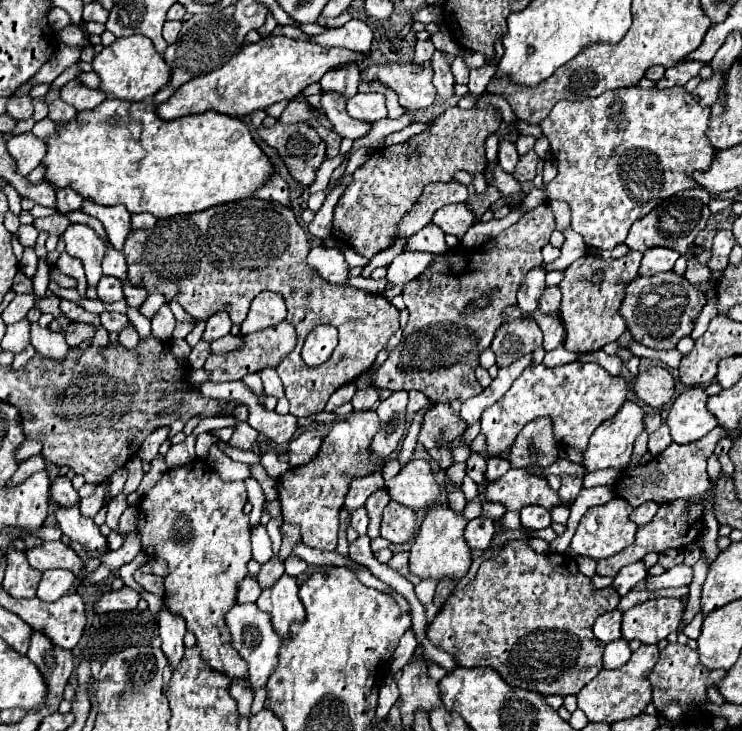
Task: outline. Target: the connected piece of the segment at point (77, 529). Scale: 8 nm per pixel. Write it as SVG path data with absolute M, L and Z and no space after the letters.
M78 504L68 506L68 508L58 508L56 510L56 520L60 530L70 538L80 542L86 550L96 550L100 554L108 552L106 548L106 538L100 534L98 526L94 524L92 518L86 518L80 514Z

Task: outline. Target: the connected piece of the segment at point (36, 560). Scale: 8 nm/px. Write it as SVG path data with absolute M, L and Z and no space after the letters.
M44 542L38 548L26 550L26 558L30 562L32 568L46 572L52 568L64 568L70 570L76 578L80 578L80 582L84 582L88 578L88 574L84 572L84 562L82 558L66 544L58 542Z

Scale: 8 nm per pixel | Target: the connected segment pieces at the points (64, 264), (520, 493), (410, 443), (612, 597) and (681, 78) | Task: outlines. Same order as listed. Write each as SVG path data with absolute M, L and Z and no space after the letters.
M62 252L60 258L58 258L58 268L62 268L62 274L66 276L72 276L76 282L78 282L78 292L80 296L84 298L84 292L86 292L86 276L84 276L84 266L78 258L72 258L68 252Z
M510 468L500 480L490 482L486 496L490 502L500 502L516 512L530 504L544 506L546 510L562 506L558 492L554 492L544 478L532 478L522 468Z
M430 402L430 406L422 408L422 410L418 410L418 412L414 414L414 422L412 422L412 426L410 426L410 430L408 430L408 436L406 436L404 442L402 442L402 450L400 450L400 456L398 456L398 460L400 460L402 466L406 466L406 464L410 462L412 452L414 452L414 446L416 446L416 442L418 442L418 432L420 432L420 428L422 428L424 414L426 414L432 406L434 406L434 402Z
M510 540L496 556L480 564L476 576L464 588L456 588L448 596L426 634L464 668L486 666L496 670L510 686L534 690L542 696L568 696L578 694L602 670L604 644L594 638L592 626L598 616L616 610L618 602L620 594L612 586L604 590L594 588L568 554L536 554L526 540Z
M678 62L672 68L666 68L666 74L662 80L656 82L656 88L672 88L672 86L684 86L690 78L698 76L702 62Z

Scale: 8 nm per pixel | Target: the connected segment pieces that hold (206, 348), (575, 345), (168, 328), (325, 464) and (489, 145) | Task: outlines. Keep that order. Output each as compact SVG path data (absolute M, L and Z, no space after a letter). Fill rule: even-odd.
M200 340L200 344L196 344L194 348L192 348L192 352L190 352L190 356L188 356L188 362L190 362L190 366L194 368L194 370L198 370L198 368L202 368L204 366L204 362L206 362L206 358L210 355L210 344L206 342L206 340Z
M628 252L620 260L614 260L614 258L602 260L598 256L588 254L566 268L564 280L560 282L560 290L562 290L560 318L566 330L566 340L564 340L566 350L572 350L576 354L596 352L604 344L616 342L626 332L626 324L624 324L624 318L618 314L618 308L626 296L626 286L634 278L638 278L640 260L642 260L640 252ZM594 272L604 274L600 284L592 282Z
M164 303L162 308L152 316L152 334L162 340L162 342L168 342L172 338L172 330L176 326L176 320L169 308L168 303Z
M374 410L352 412L350 418L338 420L330 434L324 438L316 458L304 466L288 470L278 480L278 500L282 504L282 518L288 524L296 524L302 530L302 540L310 548L336 550L338 514L344 506L344 496L352 480L372 474L382 466L368 466L364 454L370 454L368 444L380 430L380 420Z
M490 134L490 136L486 138L484 148L486 148L486 158L488 158L488 162L498 162L498 160L496 160L496 150L498 150L498 136L496 136L496 134Z

